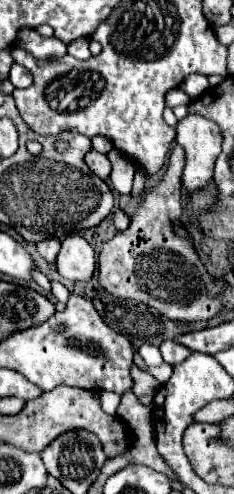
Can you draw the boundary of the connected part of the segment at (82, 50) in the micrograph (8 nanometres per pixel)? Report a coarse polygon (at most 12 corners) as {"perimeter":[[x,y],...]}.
{"perimeter":[[90,40],[68,44],[68,54],[78,60],[88,60],[92,56],[88,50]]}

